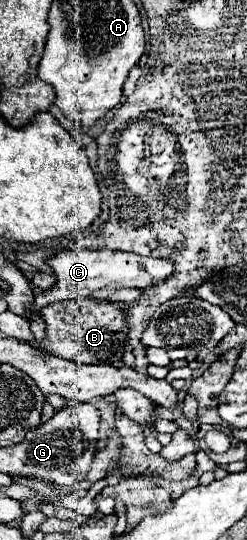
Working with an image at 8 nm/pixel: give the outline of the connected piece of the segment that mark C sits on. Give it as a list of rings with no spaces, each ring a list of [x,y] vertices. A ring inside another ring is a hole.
[[[87,248],[61,250],[55,256],[51,256],[47,264],[53,268],[57,276],[57,284],[55,284],[55,290],[49,290],[35,298],[33,310],[37,312],[51,302],[67,300],[67,298],[83,298],[101,288],[121,290],[121,288],[157,286],[175,274],[175,264],[171,260],[147,258],[147,256],[139,256],[133,252],[121,252],[121,250],[87,250]]]

